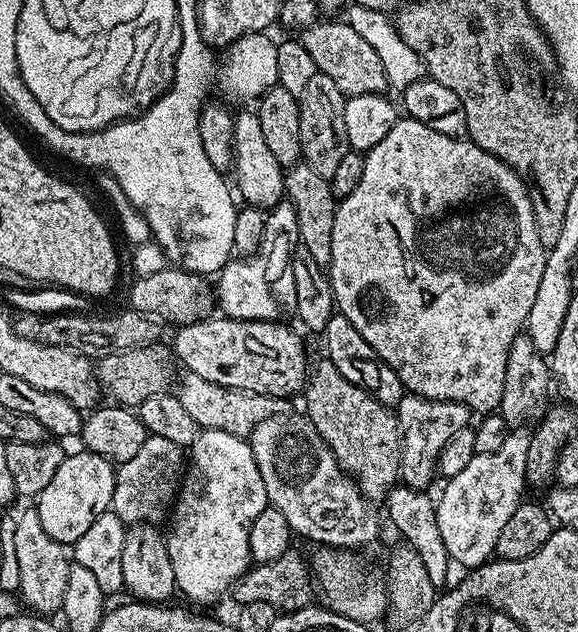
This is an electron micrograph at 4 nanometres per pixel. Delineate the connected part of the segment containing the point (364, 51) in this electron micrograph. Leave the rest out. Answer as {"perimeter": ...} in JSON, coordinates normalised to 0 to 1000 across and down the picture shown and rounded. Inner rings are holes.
{"perimeter":[[[578,28],[548,32],[517,52],[516,65],[542,90],[548,112],[569,120],[597,153],[626,147],[666,147],[673,134],[654,84],[600,33],[581,35],[581,32]]]}

